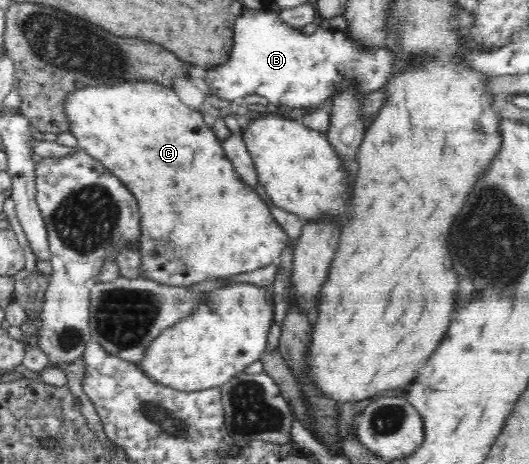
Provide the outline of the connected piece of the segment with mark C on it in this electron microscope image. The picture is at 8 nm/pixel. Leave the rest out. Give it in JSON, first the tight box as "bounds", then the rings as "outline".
{"bounds":[69,83,289,287],"outline":[[[121,83],[121,87],[93,87],[93,91],[77,91],[73,99],[69,99],[69,126],[70,133],[76,137],[78,147],[84,148],[89,155],[98,159],[104,166],[116,175],[129,191],[136,196],[138,207],[141,207],[140,239],[139,253],[141,254],[141,277],[156,281],[163,285],[173,287],[183,287],[196,283],[199,287],[207,285],[209,282],[222,277],[231,277],[247,271],[261,269],[265,265],[278,262],[281,251],[288,246],[289,238],[285,230],[275,221],[267,204],[255,192],[252,187],[247,187],[243,179],[240,178],[239,172],[232,166],[231,160],[225,155],[223,144],[219,143],[217,136],[213,133],[209,125],[204,122],[204,115],[195,108],[185,104],[180,96],[172,90],[171,87],[162,86],[161,84],[151,83]]]}

